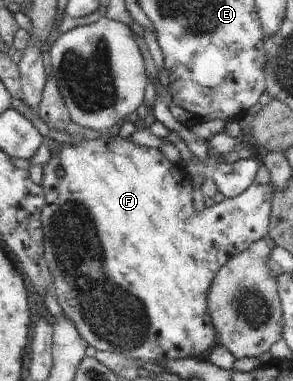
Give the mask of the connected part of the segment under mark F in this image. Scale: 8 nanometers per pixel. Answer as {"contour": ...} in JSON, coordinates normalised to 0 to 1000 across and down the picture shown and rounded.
{"contour":[[[382,349],[375,357],[338,357],[321,365],[276,365],[266,370],[249,370],[239,378],[201,375],[205,388],[174,396],[174,417],[167,425],[147,433],[147,472],[140,475],[140,486],[147,496],[157,501],[157,543],[143,559],[143,583],[147,583],[147,606],[157,619],[157,680],[164,698],[174,711],[184,717],[188,727],[188,782],[195,785],[198,798],[212,808],[212,816],[225,827],[229,835],[242,835],[249,848],[259,848],[263,864],[276,877],[276,885],[287,895],[304,906],[324,913],[324,919],[338,921],[369,921],[375,929],[403,929],[410,934],[430,937],[433,942],[461,942],[461,948],[495,948],[519,950],[529,955],[563,953],[563,948],[584,948],[584,942],[625,942],[625,937],[683,937],[686,927],[700,927],[700,921],[713,924],[713,916],[727,913],[727,900],[734,900],[734,861],[730,850],[720,848],[720,829],[706,822],[703,803],[703,780],[713,769],[720,740],[730,732],[730,722],[744,717],[747,709],[758,706],[761,698],[771,696],[775,688],[785,685],[788,675],[802,675],[802,669],[816,669],[829,664],[857,643],[857,638],[870,638],[870,633],[884,633],[887,627],[904,627],[915,622],[915,575],[922,572],[922,528],[928,509],[928,491],[918,483],[870,483],[857,480],[836,501],[823,501],[809,517],[795,520],[768,520],[747,533],[734,533],[727,541],[696,543],[679,554],[679,559],[666,559],[666,570],[659,570],[659,522],[652,522],[652,486],[645,486],[645,465],[638,465],[635,449],[625,444],[625,436],[570,417],[549,396],[536,388],[515,388],[498,383],[474,383],[440,370],[433,360],[406,357],[392,349]]]}

